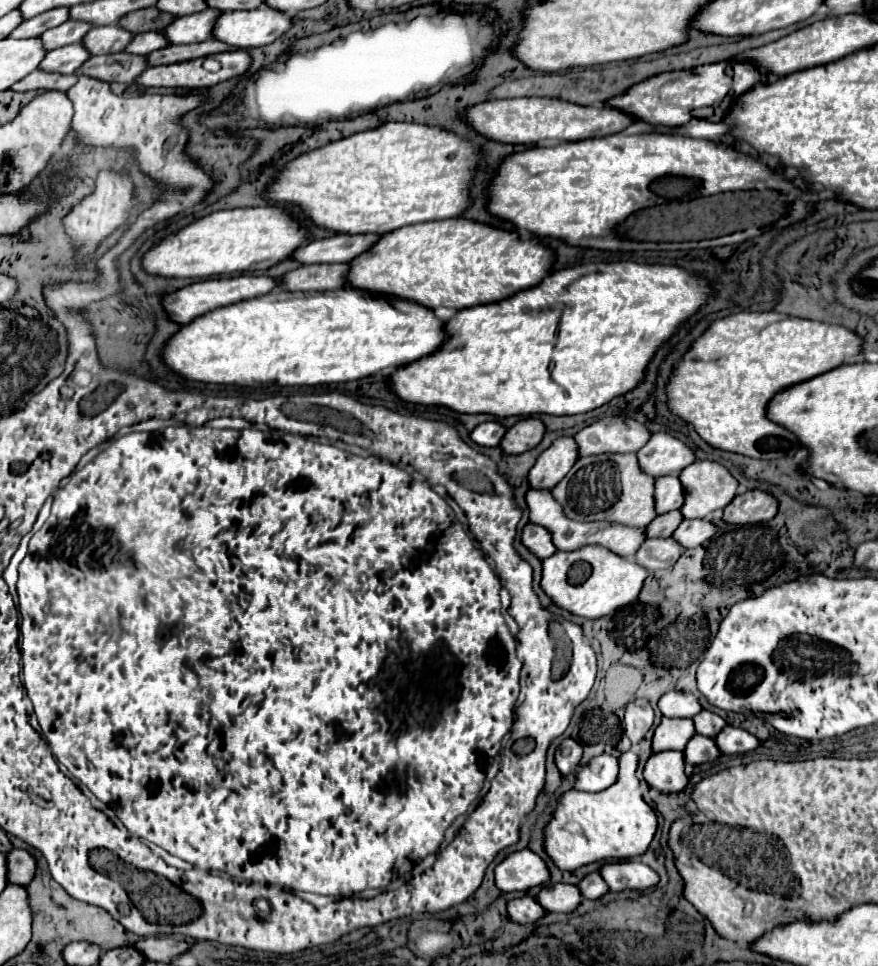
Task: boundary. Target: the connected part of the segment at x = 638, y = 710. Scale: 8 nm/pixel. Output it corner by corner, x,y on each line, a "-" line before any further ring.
636,699
628,703
624,717
624,731
632,741
632,745
638,745
652,725
654,725
654,709
648,699

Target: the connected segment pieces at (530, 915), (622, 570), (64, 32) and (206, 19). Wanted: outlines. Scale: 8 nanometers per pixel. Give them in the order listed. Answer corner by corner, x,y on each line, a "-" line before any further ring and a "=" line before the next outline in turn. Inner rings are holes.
520,897
508,901
508,915
518,925
536,925
544,915
544,907
532,897
=
596,545
580,547
578,551
556,551
552,557
544,559
542,565
544,565
542,589
552,597
552,601
558,607
562,607
574,615
586,617
586,619
604,617
628,603
632,603
638,597
646,577
650,575
650,571
646,571
634,559
614,555
614,551
606,551
606,547
596,547
-
576,561
590,563
592,573
584,583
572,585
572,583
568,583
568,571
=
66,21
50,31
46,31
46,35
42,35
44,47
46,51
52,51
56,47
64,47
70,43
78,43
84,39
86,31
92,29
92,23
82,23
82,21
=
208,7
202,13
178,17
170,27
164,29
164,35
174,45
206,41
212,37
212,25
214,25
214,19
218,19
218,15
222,15
222,11

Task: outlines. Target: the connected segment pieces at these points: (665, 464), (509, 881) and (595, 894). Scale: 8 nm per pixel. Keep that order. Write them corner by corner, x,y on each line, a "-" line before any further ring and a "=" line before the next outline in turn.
658,431
638,451
638,461
646,473
650,473
652,477
662,477
662,475
678,475
684,467
696,461
696,455
680,439
664,431
=
522,849
508,855
496,867
496,887
504,893
528,891
532,887
542,887
548,881
550,881
548,865
530,849
=
590,873
586,879
582,879
578,889
584,899
602,899
610,891
606,881
598,873

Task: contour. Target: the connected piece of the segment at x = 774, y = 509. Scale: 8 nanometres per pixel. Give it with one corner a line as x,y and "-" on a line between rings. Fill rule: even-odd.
762,489
746,491
744,495
736,495
734,501
724,509
724,521
746,525
770,521
778,513
778,499

